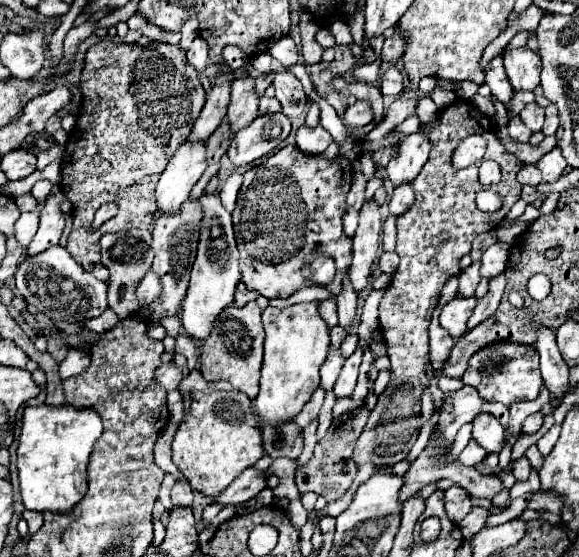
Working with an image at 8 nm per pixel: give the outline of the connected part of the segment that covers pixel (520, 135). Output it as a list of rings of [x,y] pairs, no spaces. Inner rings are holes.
[[[519,116],[509,118],[507,132],[509,132],[509,136],[511,136],[515,142],[527,142],[527,140],[529,140],[529,136],[533,134],[533,132],[531,132],[523,122],[521,122],[521,118],[519,118]]]

